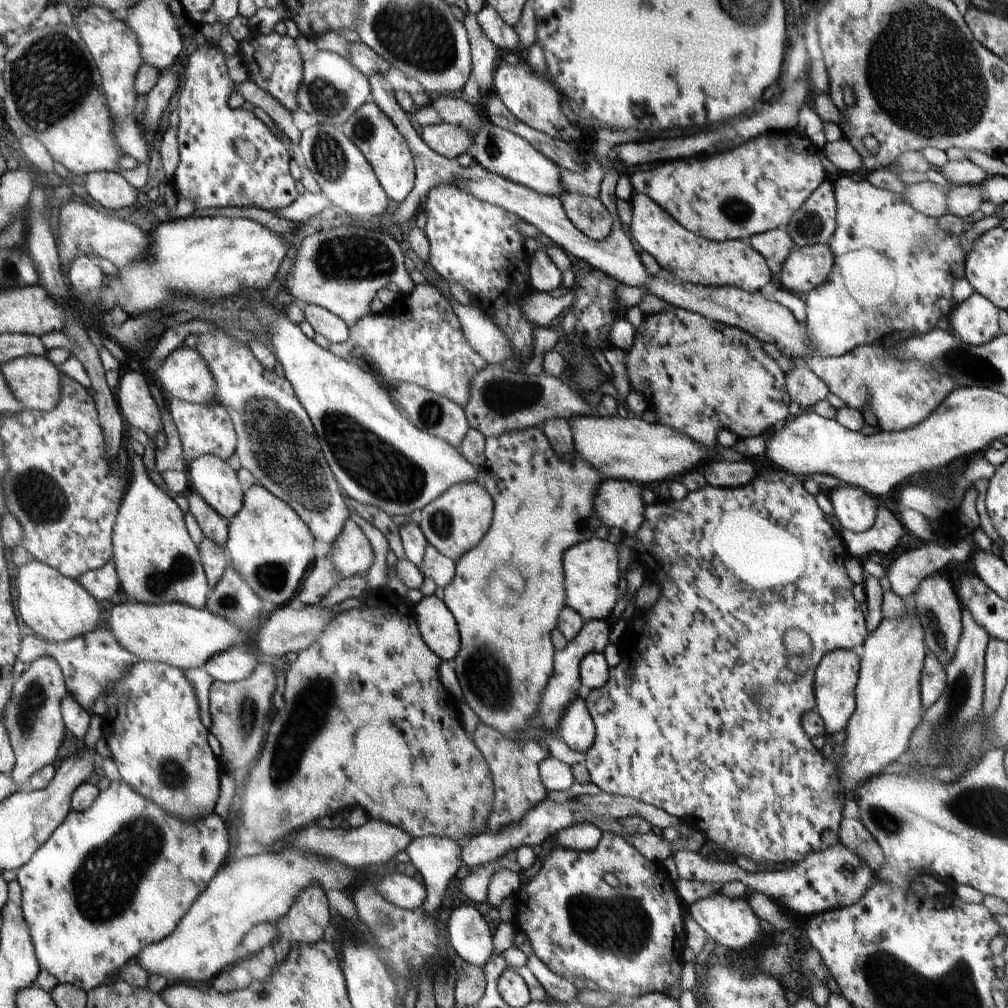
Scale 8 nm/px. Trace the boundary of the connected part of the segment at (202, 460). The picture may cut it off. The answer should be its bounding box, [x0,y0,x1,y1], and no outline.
[188,456,244,522]

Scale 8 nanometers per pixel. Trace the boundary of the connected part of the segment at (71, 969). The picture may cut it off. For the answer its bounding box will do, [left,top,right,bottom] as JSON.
[17,780,228,993]

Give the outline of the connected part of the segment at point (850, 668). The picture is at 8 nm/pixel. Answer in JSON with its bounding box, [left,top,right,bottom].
[814,650,860,734]

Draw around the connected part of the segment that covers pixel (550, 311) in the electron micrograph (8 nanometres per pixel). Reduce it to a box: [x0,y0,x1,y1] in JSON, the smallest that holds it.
[522,289,574,327]

